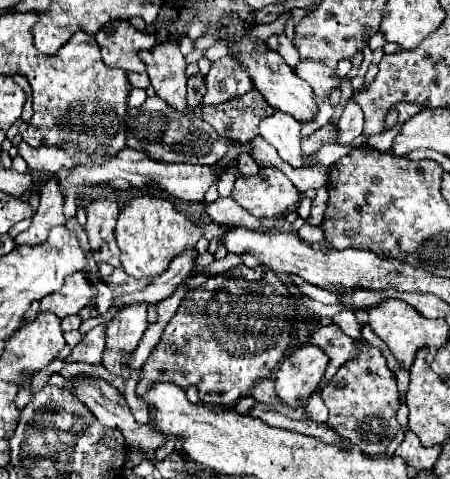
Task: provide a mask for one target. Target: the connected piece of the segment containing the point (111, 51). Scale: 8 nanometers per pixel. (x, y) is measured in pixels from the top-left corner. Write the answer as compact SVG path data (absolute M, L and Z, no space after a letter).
M111 22L95 36L103 62L109 68L121 68L125 72L143 72L145 66L139 58L139 50L155 46L151 34L135 30L129 22Z

